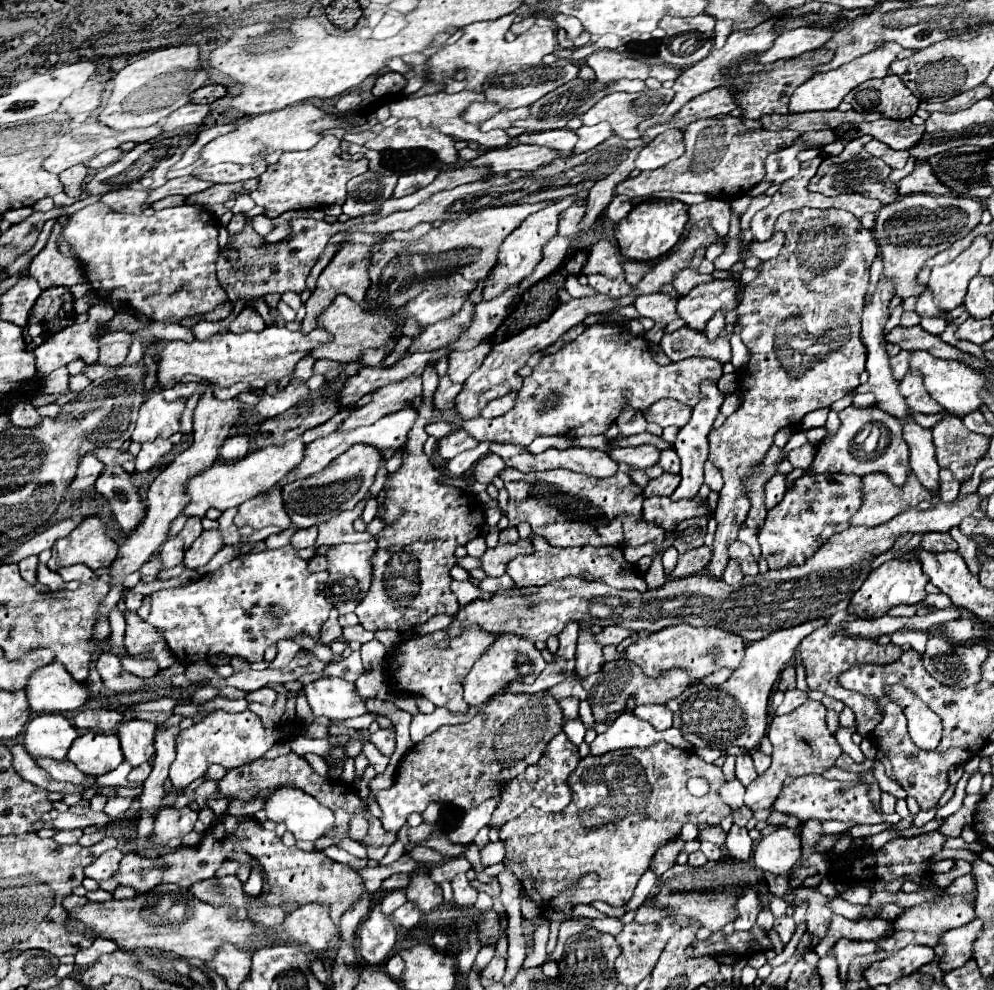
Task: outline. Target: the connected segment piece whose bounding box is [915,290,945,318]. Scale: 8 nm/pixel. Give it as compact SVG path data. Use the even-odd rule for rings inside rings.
M923 290L917 298L917 304L915 304L915 312L923 318L923 316L945 316L945 312L937 310L937 306L933 304L933 294L929 290Z

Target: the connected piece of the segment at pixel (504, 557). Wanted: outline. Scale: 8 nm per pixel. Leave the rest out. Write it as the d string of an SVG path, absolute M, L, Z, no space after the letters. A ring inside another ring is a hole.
M519 540L517 544L499 544L497 548L493 550L487 550L483 554L483 570L489 574L489 576L503 576L505 574L505 568L507 568L507 562L511 562L517 554L533 554L535 548L525 542L525 540Z

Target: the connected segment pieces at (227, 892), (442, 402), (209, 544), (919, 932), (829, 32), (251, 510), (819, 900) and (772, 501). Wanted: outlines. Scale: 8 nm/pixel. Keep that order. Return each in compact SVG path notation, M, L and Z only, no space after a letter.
M213 876L211 880L195 882L189 890L193 892L195 898L203 902L209 902L213 906L219 906L219 904L231 906L239 916L247 914L243 884L235 876L223 876L223 878Z
M443 376L441 380L439 380L439 386L437 386L437 390L435 390L435 408L439 408L439 410L449 410L449 408L453 408L453 400L455 400L455 396L461 392L461 384L453 384L451 380L449 380L449 376Z
M205 530L193 544L189 550L185 550L185 558L183 558L183 564L185 568L201 568L205 566L219 550L223 548L223 542L221 542L221 536L219 536L219 530Z
M975 894L971 896L947 896L935 902L925 902L913 908L905 908L893 922L891 922L891 934L877 940L877 946L885 950L889 956L901 950L907 944L923 944L935 948L939 944L939 936L951 928L959 928L971 920L975 920Z
M801 26L801 28L795 28L795 30L787 30L785 34L781 34L775 40L773 48L769 48L767 52L763 52L759 56L759 62L773 62L773 60L779 60L779 58L799 56L803 52L821 48L833 36L835 36L833 28L809 28L809 26Z
M273 486L273 488L269 488L269 492L265 496L257 496L251 502L241 504L237 508L237 516L233 518L233 524L237 528L251 526L253 530L259 530L265 526L289 528L291 520L283 508L281 486Z
M797 888L795 892L787 894L783 898L789 906L801 906L807 904L807 932L817 934L819 938L823 938L827 934L829 928L829 918L831 918L831 910L827 908L827 898L817 892L817 890L809 890L809 888Z
M775 474L767 486L765 486L765 506L773 508L777 502L781 502L786 492L786 479L785 474Z

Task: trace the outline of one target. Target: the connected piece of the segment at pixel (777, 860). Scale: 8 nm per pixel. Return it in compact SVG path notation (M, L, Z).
M781 826L769 836L763 836L753 850L755 864L775 876L787 874L801 858L801 838L799 832Z

